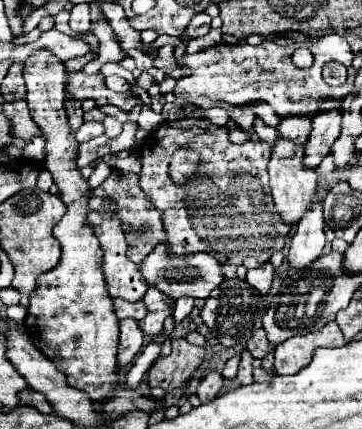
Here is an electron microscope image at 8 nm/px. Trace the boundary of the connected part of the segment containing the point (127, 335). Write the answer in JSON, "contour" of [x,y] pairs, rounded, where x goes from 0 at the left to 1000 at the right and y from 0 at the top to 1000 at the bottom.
{"contour":[[[331,744],[331,804],[326,804],[326,855],[348,855],[387,823],[398,776],[370,744]]]}

